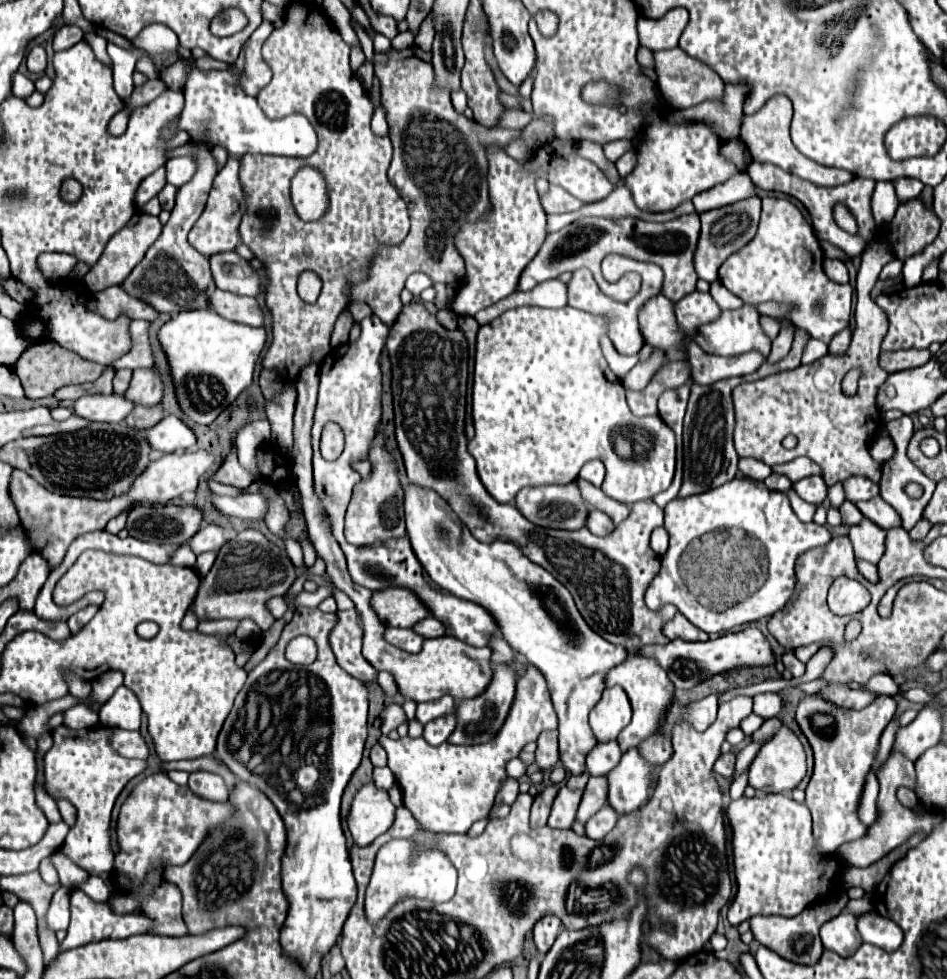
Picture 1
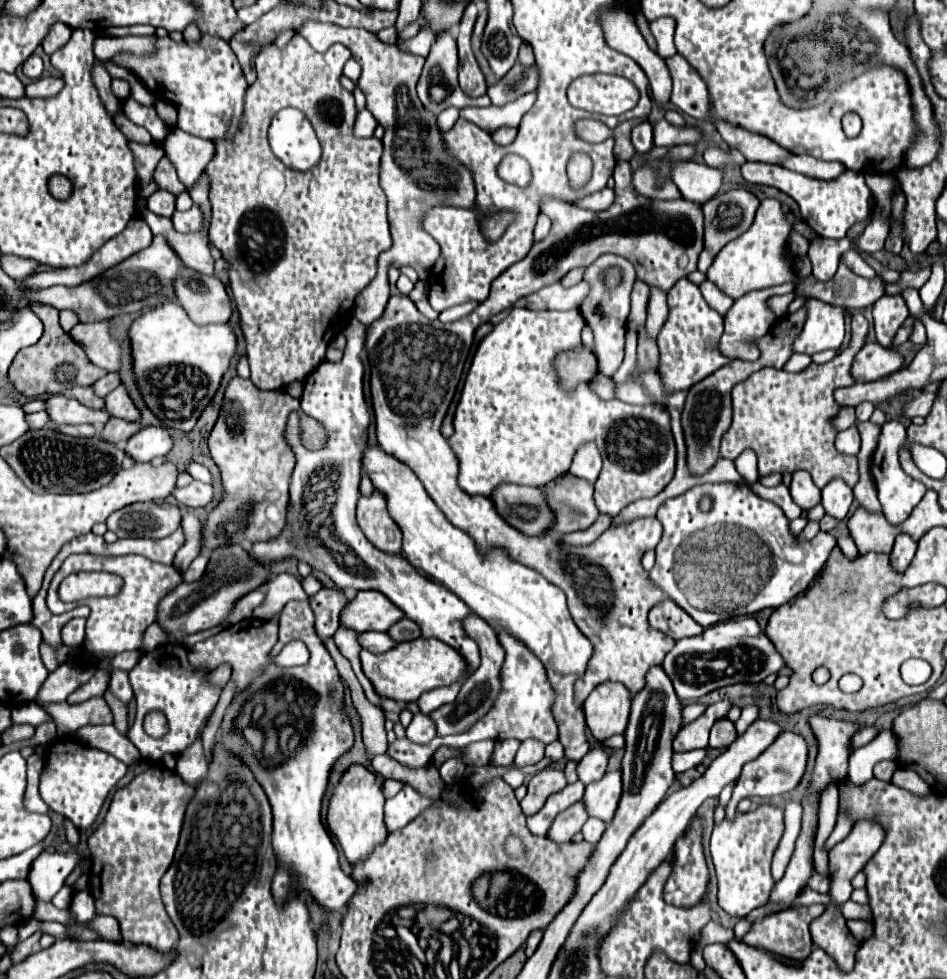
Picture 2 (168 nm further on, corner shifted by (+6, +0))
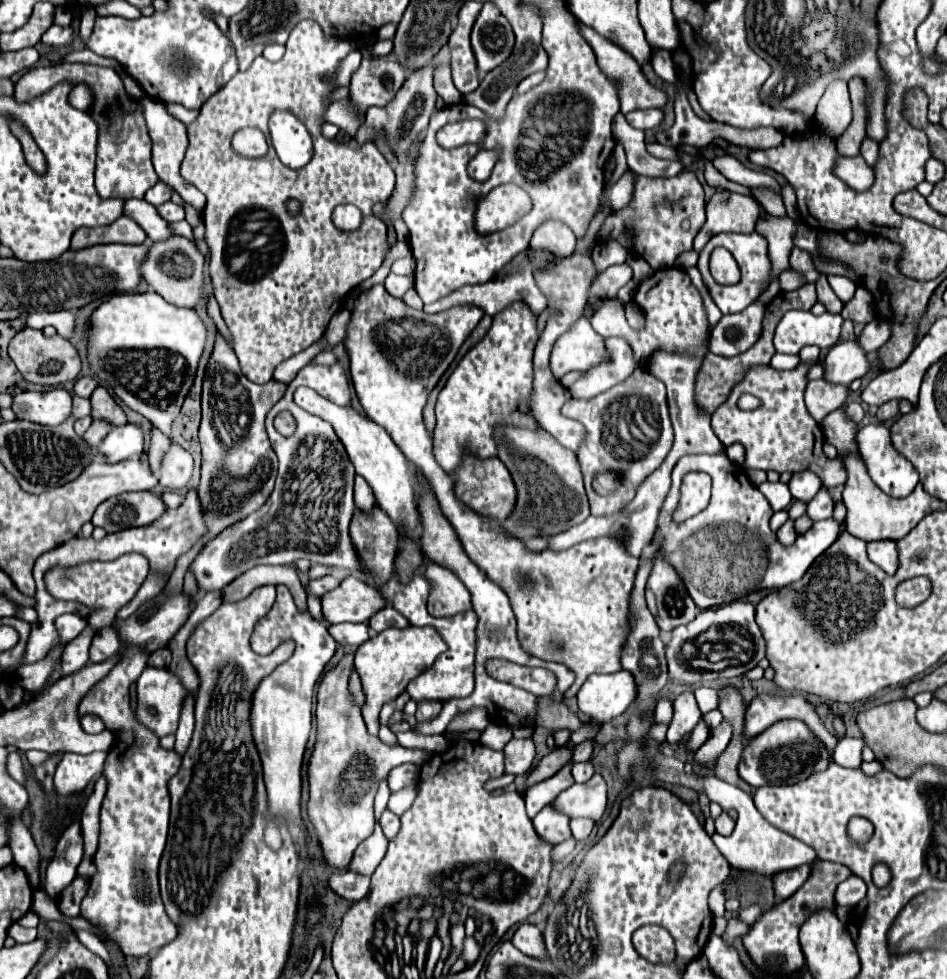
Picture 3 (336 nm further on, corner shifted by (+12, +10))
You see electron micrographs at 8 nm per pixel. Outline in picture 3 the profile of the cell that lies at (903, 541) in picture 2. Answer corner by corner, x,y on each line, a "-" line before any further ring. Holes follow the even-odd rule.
880,540
880,542
870,542
866,544
868,548
868,558
878,564
884,572
894,574
898,568
898,552
896,552
896,542
892,540

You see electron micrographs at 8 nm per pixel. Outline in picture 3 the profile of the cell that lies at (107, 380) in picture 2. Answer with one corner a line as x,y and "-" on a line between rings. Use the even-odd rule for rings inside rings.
84,376
84,378
80,378
80,380
74,384
74,394
80,396
80,398
88,398
88,396
94,392
96,386
98,386
98,384
96,384
94,378

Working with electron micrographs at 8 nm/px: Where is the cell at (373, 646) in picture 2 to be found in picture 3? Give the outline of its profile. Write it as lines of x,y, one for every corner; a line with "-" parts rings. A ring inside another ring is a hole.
334,624
328,632
342,646
360,646
370,638
368,624

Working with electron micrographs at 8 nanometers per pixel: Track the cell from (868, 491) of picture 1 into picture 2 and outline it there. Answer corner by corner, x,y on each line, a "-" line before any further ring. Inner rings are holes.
834,478
828,486
822,488
822,506
830,516
838,520
842,520
848,514
852,500
852,488
842,478

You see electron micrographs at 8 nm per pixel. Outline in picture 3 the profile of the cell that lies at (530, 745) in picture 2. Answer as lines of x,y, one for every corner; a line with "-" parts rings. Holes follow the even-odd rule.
512,738
506,744
504,754
506,754
504,774
514,774
514,776
526,774
532,766
532,760
534,760
534,742
530,738
526,738
526,740

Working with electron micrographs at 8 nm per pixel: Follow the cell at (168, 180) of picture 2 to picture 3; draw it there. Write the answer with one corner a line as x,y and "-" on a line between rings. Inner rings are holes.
144,96
142,100
142,106
144,106
144,116
146,116
146,124
148,124
148,132
150,132
150,138
154,142
154,148
152,148
152,162
154,162
154,168
156,168
156,174
162,182
170,184
186,204
194,206
198,212
202,212
204,208
204,196
190,184
186,184
180,176
180,162
184,158
184,152
186,152
186,146
188,146
188,136
186,136
186,126
176,120
174,116
170,116
166,112
166,106
158,100
150,100
148,96

